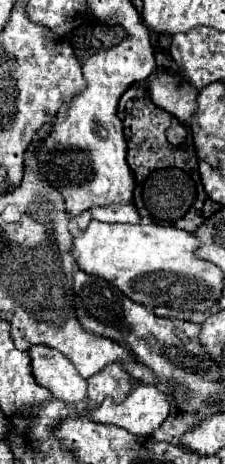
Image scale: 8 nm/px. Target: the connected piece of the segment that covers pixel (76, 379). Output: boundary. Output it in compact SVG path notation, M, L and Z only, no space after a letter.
M31 346L31 368L39 386L53 392L53 396L65 404L77 404L87 400L87 380L79 376L77 368L67 356L51 346Z

